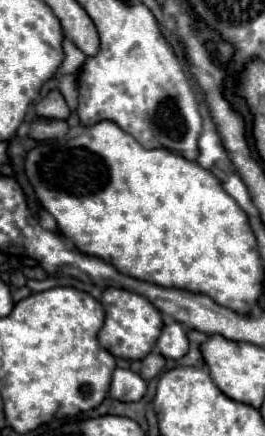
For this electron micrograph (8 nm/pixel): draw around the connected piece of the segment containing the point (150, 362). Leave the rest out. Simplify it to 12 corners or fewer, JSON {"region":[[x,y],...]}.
{"region":[[159,352],[131,362],[143,380],[153,380],[165,366]]}

